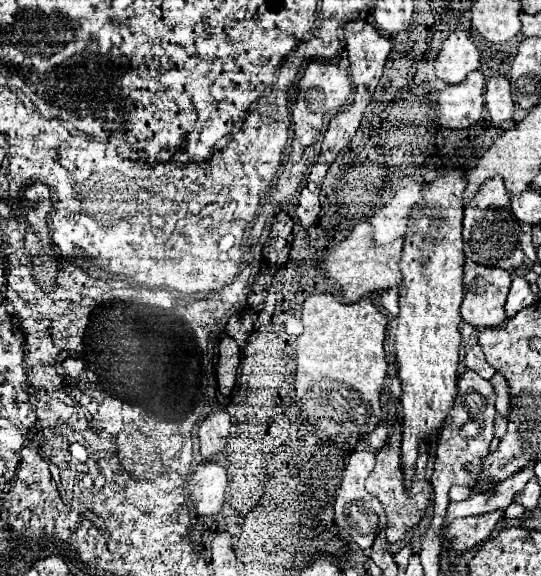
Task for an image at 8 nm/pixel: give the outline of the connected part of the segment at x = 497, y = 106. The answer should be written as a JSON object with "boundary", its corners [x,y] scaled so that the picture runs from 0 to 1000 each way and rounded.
{"boundary":[[[909,128],[898,142],[898,184],[906,191],[909,212],[921,219],[943,215],[950,181],[946,181],[946,163],[943,163],[943,142],[935,128]]]}

